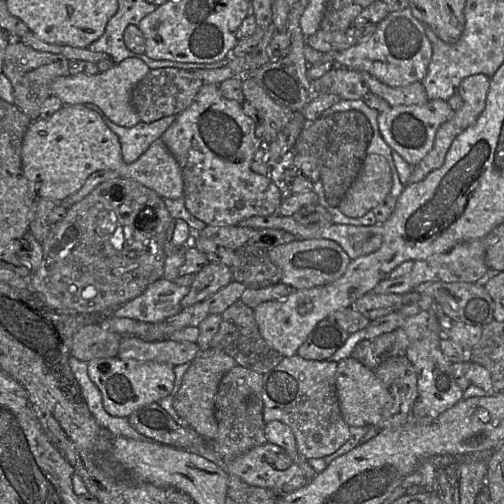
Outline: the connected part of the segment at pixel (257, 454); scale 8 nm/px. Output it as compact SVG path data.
M211 442L190 452L222 466L228 474L238 476L249 485L271 489L281 494L282 486L286 482L294 476L304 475L304 472L296 462L292 463L286 470L275 469L273 465L264 460L264 454L267 451L273 451L277 454L286 453L283 448L270 442L256 446L230 462L223 461L221 456L211 447Z

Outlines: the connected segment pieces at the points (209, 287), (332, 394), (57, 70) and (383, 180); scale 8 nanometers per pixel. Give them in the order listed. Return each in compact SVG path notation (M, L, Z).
M221 263L207 264L195 274L188 294L181 300L181 307L185 308L204 301L231 280L233 280L231 267Z
M295 354L283 357L275 367L263 373L264 422L278 420L288 425L304 459L324 458L349 439L350 426L342 417L337 397L336 369L334 361L309 360Z
M11 39L5 49L2 73L12 84L13 103L34 121L40 118L41 106L51 95L52 81L57 77L70 75L69 60L61 54L37 51L19 39Z
M367 154L360 173L338 207L349 217L361 217L387 197L392 185L387 159L379 154Z

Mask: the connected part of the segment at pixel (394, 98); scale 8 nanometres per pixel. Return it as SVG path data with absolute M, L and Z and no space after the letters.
M359 71L369 85L370 92L386 100L390 107L422 105L428 101L424 86L416 81L406 86L389 86L366 71Z

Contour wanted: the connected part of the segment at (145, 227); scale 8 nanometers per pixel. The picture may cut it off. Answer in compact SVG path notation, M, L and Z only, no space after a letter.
M117 177L99 184L89 195L71 205L60 221L51 225L42 243L42 263L28 278L31 291L51 309L73 309L80 314L113 311L114 315L117 308L163 277L164 244L171 219L164 199L135 180Z

